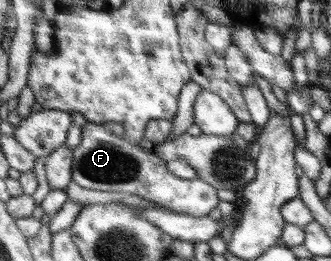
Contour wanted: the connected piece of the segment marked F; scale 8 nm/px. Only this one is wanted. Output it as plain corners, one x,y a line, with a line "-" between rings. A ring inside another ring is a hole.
87,123
82,129
83,137
77,149
72,150
72,180
95,191
115,191
133,194
169,211
195,217
209,216
209,211
217,207
217,188
204,179
183,179
167,167
167,161
152,149
141,149
131,145
129,140
121,139
104,129
103,124

